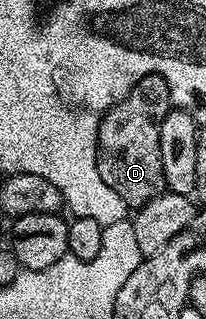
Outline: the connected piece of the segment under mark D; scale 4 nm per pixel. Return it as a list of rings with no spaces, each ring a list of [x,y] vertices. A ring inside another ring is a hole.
[[[146,75],[129,88],[123,102],[115,103],[103,115],[98,125],[98,172],[108,189],[116,189],[127,204],[141,205],[164,191],[158,130],[170,110],[170,86],[164,77]]]

